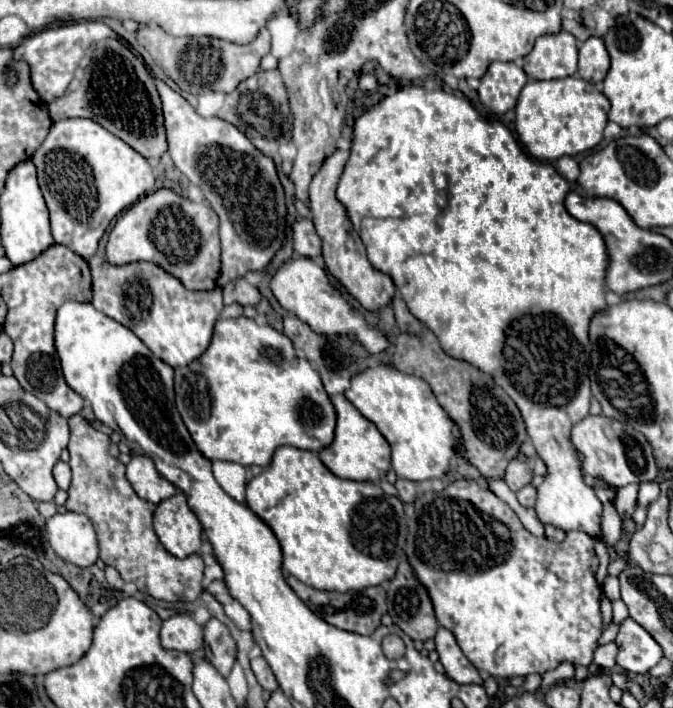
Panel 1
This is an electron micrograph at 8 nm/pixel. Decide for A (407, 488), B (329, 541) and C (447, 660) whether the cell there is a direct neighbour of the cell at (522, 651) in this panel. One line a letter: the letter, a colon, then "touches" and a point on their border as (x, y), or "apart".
A: touches (416, 498)
B: touches (407, 535)
C: touches (461, 649)

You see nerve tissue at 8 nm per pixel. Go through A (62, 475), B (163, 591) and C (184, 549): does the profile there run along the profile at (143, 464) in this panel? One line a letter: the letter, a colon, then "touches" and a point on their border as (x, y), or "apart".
A: apart
B: touches (135, 490)
C: touches (166, 498)

